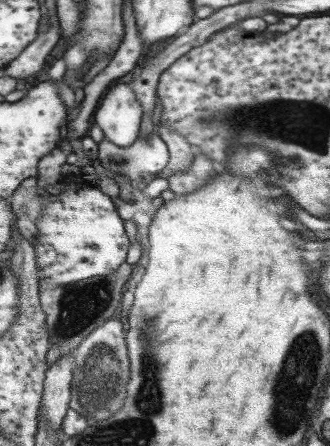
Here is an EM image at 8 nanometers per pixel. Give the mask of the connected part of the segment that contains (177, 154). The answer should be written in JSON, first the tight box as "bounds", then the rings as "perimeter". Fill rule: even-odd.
{"bounds":[158,124,195,179],"perimeter":[[[160,124],[158,130],[169,151],[169,162],[158,176],[168,179],[172,175],[186,172],[192,166],[195,157],[192,145],[170,125]]]}

